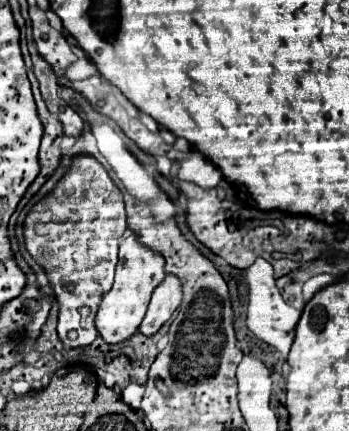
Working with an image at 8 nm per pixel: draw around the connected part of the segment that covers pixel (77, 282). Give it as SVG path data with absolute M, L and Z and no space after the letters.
M77 154L71 158L71 166L55 188L29 210L23 230L25 248L43 266L59 302L57 332L63 346L91 344L97 338L95 310L103 294L111 290L119 240L127 230L123 192L95 156Z

